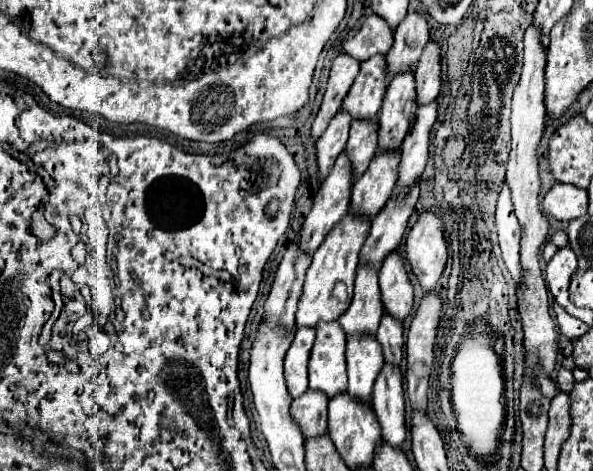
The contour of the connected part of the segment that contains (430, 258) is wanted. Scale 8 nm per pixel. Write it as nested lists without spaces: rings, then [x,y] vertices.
[[[423,212],[407,236],[407,244],[405,244],[407,260],[425,292],[433,290],[437,286],[437,280],[441,278],[441,272],[447,262],[447,244],[445,244],[443,234],[445,234],[445,224],[441,222],[441,218],[435,212]]]

